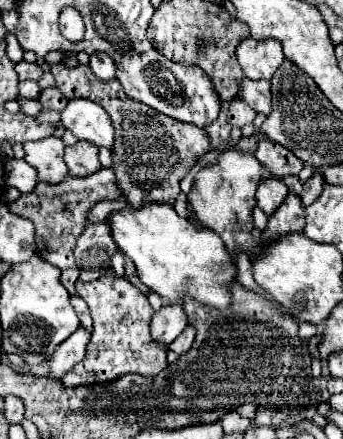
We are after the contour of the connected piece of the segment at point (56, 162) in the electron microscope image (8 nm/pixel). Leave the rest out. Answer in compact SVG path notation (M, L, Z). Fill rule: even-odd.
M47 137L41 141L27 141L25 145L25 161L39 171L41 181L59 183L67 175L67 167L63 163L65 143L59 137Z

